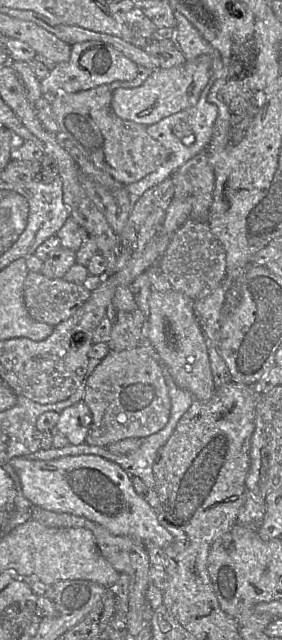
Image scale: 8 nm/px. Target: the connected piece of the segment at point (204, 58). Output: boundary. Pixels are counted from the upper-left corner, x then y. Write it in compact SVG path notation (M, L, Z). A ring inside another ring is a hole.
M200 55L178 66L153 70L142 85L135 88L119 87L113 91L111 107L118 117L147 127L195 106L212 75L212 60L209 55Z

